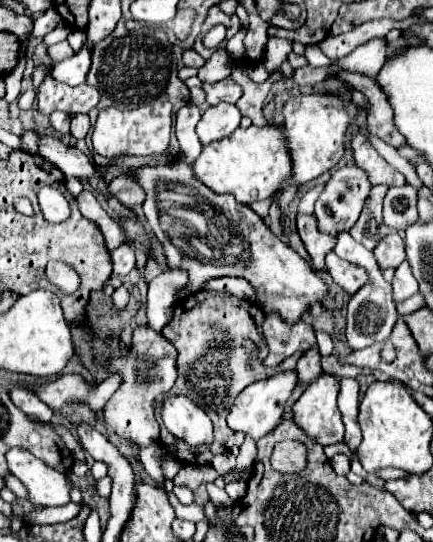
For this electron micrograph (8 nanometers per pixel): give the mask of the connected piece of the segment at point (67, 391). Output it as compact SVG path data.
M63 374L53 382L47 384L35 384L27 386L21 384L23 388L33 390L41 402L45 402L51 410L61 410L69 404L75 406L85 406L91 412L99 412L109 396L117 390L119 378L111 376L99 384L89 384L81 374Z

